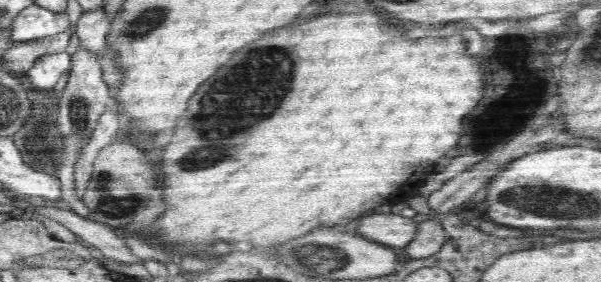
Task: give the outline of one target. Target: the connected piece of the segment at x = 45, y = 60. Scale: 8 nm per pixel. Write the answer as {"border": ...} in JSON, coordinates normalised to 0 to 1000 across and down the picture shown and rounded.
{"border":[[[108,181],[67,199],[42,266],[45,298],[72,323],[88,323],[105,255],[116,245],[116,206]]]}

